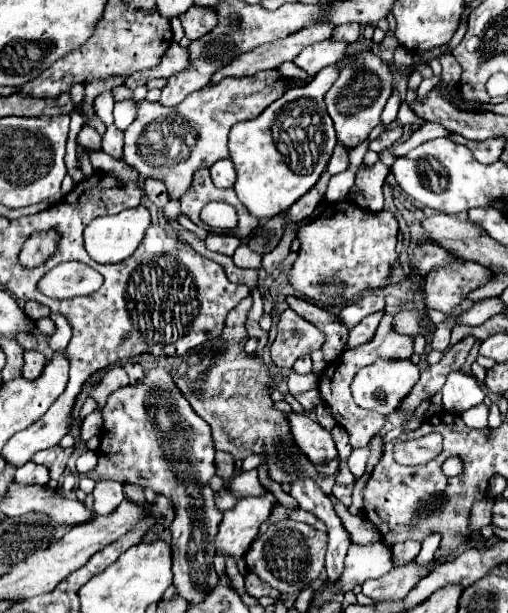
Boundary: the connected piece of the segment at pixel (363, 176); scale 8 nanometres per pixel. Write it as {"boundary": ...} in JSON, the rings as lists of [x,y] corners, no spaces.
{"boundary":[[[376,162],[370,168],[360,166],[358,174],[356,174],[356,184],[352,186],[348,198],[352,198],[352,192],[362,192],[366,196],[368,208],[370,210],[382,210],[384,208],[384,198],[382,198],[382,184],[388,176],[388,168],[382,162]]]}

